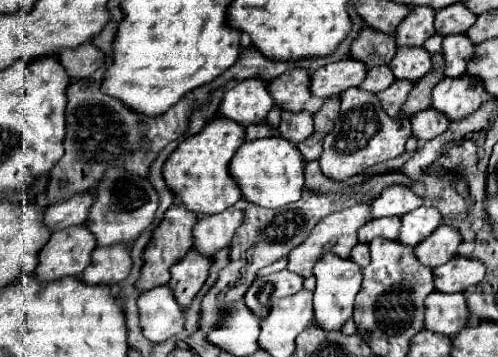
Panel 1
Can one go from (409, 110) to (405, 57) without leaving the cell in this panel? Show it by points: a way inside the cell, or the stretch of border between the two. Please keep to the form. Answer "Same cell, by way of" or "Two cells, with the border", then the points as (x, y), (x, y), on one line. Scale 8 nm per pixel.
Two cells, with the border (414, 83), (420, 80), (420, 78), (423, 78), (432, 69), (431, 55)

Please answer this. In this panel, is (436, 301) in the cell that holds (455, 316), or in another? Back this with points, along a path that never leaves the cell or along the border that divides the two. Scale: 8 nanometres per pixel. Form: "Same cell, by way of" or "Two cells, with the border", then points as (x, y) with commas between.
Same cell, by way of (449, 310)

